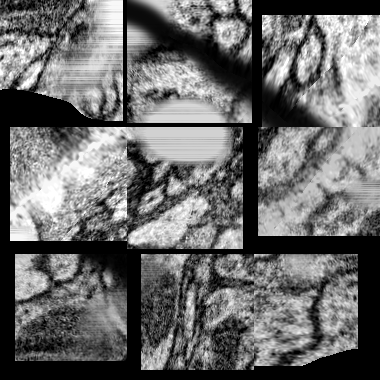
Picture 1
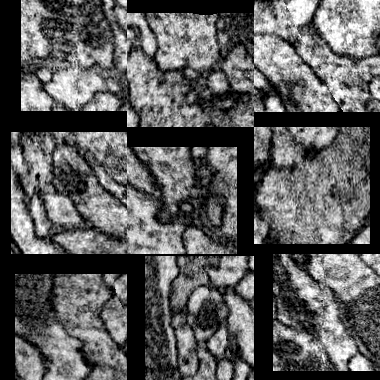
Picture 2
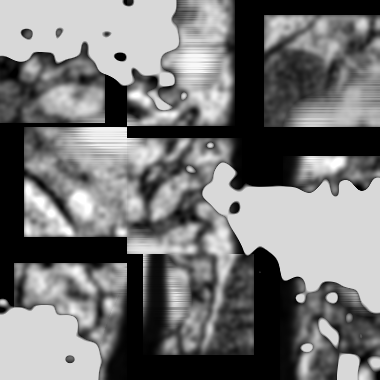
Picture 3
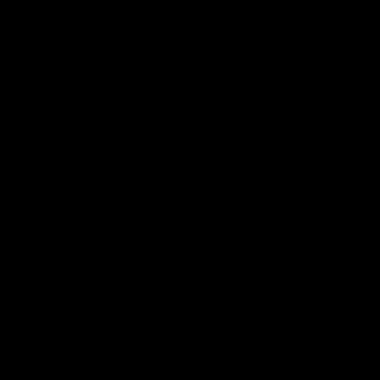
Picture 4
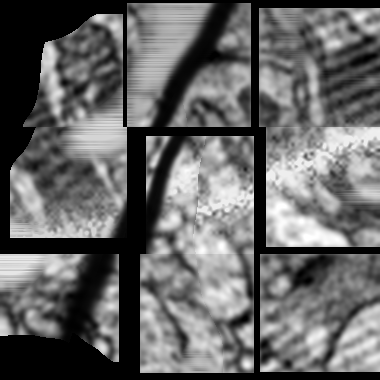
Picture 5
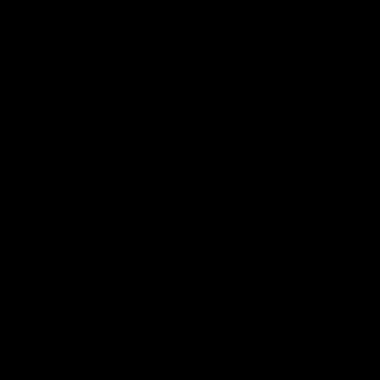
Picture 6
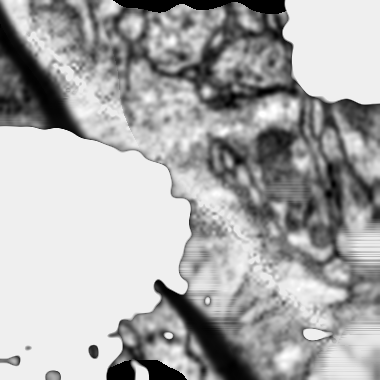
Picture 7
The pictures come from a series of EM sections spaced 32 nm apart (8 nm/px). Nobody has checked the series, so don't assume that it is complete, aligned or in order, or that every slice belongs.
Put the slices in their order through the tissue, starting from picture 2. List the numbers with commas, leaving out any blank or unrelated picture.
2, 3, 5, 1, 7

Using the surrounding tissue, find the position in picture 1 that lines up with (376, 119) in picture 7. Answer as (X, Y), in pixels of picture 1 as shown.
(146, 323)

